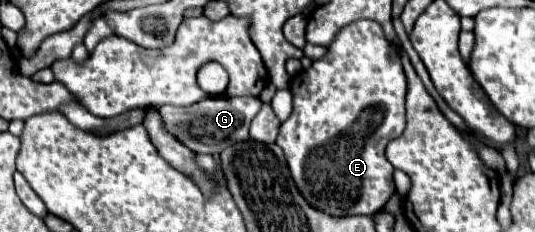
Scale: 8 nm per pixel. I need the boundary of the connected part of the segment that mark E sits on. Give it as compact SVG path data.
M360 19L340 29L332 45L328 45L328 53L290 79L290 91L294 109L280 125L276 143L282 147L290 173L304 199L316 209L332 215L374 215L380 211L396 193L392 179L394 167L386 159L384 149L388 141L402 135L406 127L406 77L398 49L384 37L380 25Z

